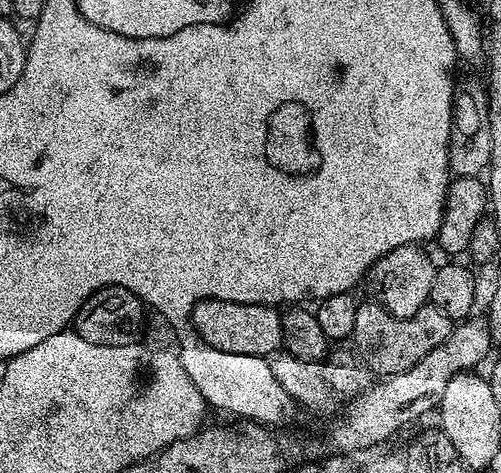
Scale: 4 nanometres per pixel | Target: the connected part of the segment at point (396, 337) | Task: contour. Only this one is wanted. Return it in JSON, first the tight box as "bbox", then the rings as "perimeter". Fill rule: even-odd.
{"bbox":[352,300,452,376],"perimeter":[[[373,300],[363,301],[356,312],[356,328],[352,335],[353,345],[363,363],[378,376],[399,374],[412,364],[424,360],[432,348],[444,344],[452,329],[452,320],[435,306],[425,304],[415,315],[394,318],[383,306]]]}

